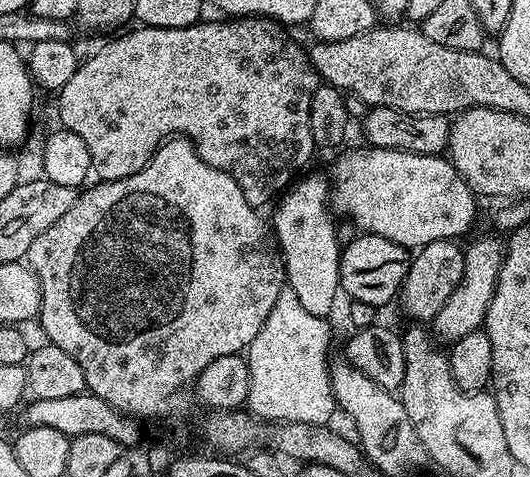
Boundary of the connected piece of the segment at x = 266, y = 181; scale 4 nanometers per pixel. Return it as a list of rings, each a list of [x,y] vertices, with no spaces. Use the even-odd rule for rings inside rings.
[[[236,16],[231,20],[220,20],[224,22],[207,22],[207,20],[201,20],[196,23],[195,26],[187,26],[186,28],[154,28],[153,26],[140,26],[135,28],[136,30],[129,29],[127,32],[119,33],[117,36],[112,36],[108,43],[97,52],[93,58],[85,57],[80,63],[80,67],[74,72],[74,76],[70,76],[70,81],[58,91],[58,98],[60,98],[60,122],[59,125],[65,130],[74,132],[74,136],[82,136],[82,141],[86,144],[86,148],[90,148],[90,160],[92,161],[92,174],[101,182],[113,182],[114,180],[122,180],[126,176],[134,176],[134,172],[138,172],[142,169],[148,161],[154,156],[154,152],[159,148],[162,142],[167,142],[169,138],[173,136],[183,136],[197,147],[200,152],[200,158],[206,160],[206,164],[210,164],[214,168],[218,168],[222,172],[231,174],[233,180],[238,184],[238,188],[242,188],[242,196],[246,196],[246,200],[249,204],[257,208],[264,208],[264,205],[268,201],[275,199],[277,195],[281,193],[303,171],[303,166],[311,160],[312,154],[316,150],[314,140],[310,136],[310,100],[314,96],[316,87],[318,85],[318,75],[316,69],[312,67],[312,63],[309,62],[305,49],[301,48],[284,35],[285,27],[281,23],[270,19],[261,18],[259,16]]]

